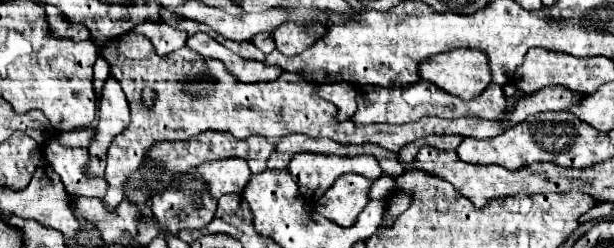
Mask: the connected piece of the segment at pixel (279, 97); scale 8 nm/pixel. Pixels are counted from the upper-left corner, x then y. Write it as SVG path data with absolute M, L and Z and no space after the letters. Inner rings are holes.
M122 34L116 40L100 46L100 54L110 64L110 76L120 80L122 90L130 104L132 122L130 126L120 132L108 152L106 152L106 182L108 192L104 196L104 202L114 206L124 200L124 184L132 172L140 168L140 162L144 160L146 152L156 142L176 142L176 140L188 140L190 136L196 136L206 130L220 130L230 132L234 138L248 138L254 134L266 136L266 138L284 138L290 134L306 134L310 138L330 138L340 144L378 144L386 150L400 150L404 144L414 142L420 136L426 134L462 134L462 136L474 136L474 138L492 138L502 134L504 130L520 124L526 120L526 116L546 112L546 110L568 110L572 106L578 106L582 100L582 94L572 92L564 86L544 88L534 94L518 96L514 102L512 112L504 112L500 120L482 120L482 118L434 118L424 116L416 122L408 124L370 124L370 126L356 126L352 120L338 122L338 110L332 102L320 98L314 94L314 86L310 82L304 82L298 74L282 72L278 80L266 82L266 96L258 92L250 92L250 84L242 84L240 80L234 80L230 74L222 78L218 74L218 80L186 80L186 68L194 68L194 64L186 64L186 60L194 60L194 52L190 48L180 48L178 52L170 52L166 56L158 56L152 48L152 44L138 34ZM152 88L156 92L156 100L152 108L144 108L140 98L142 90Z

